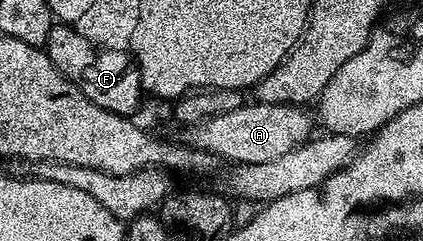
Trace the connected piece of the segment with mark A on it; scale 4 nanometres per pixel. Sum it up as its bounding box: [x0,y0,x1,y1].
[185,103,310,165]

